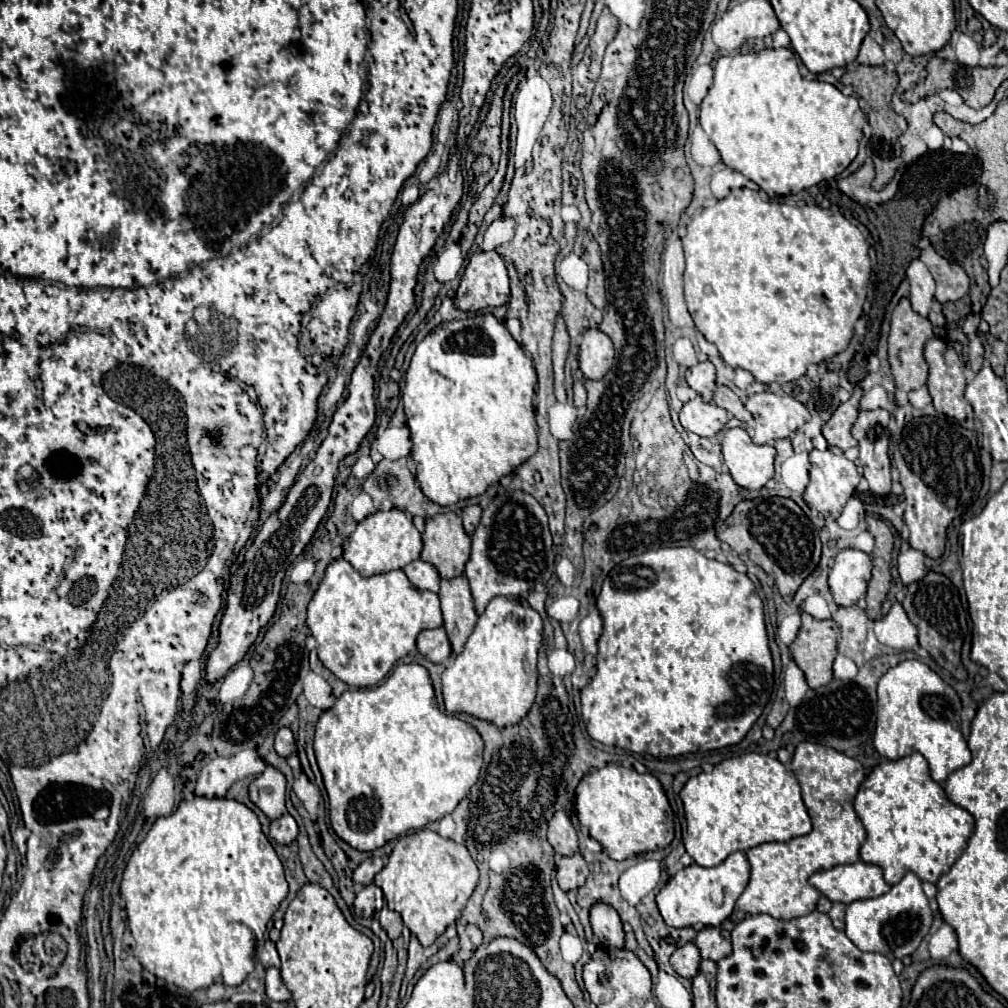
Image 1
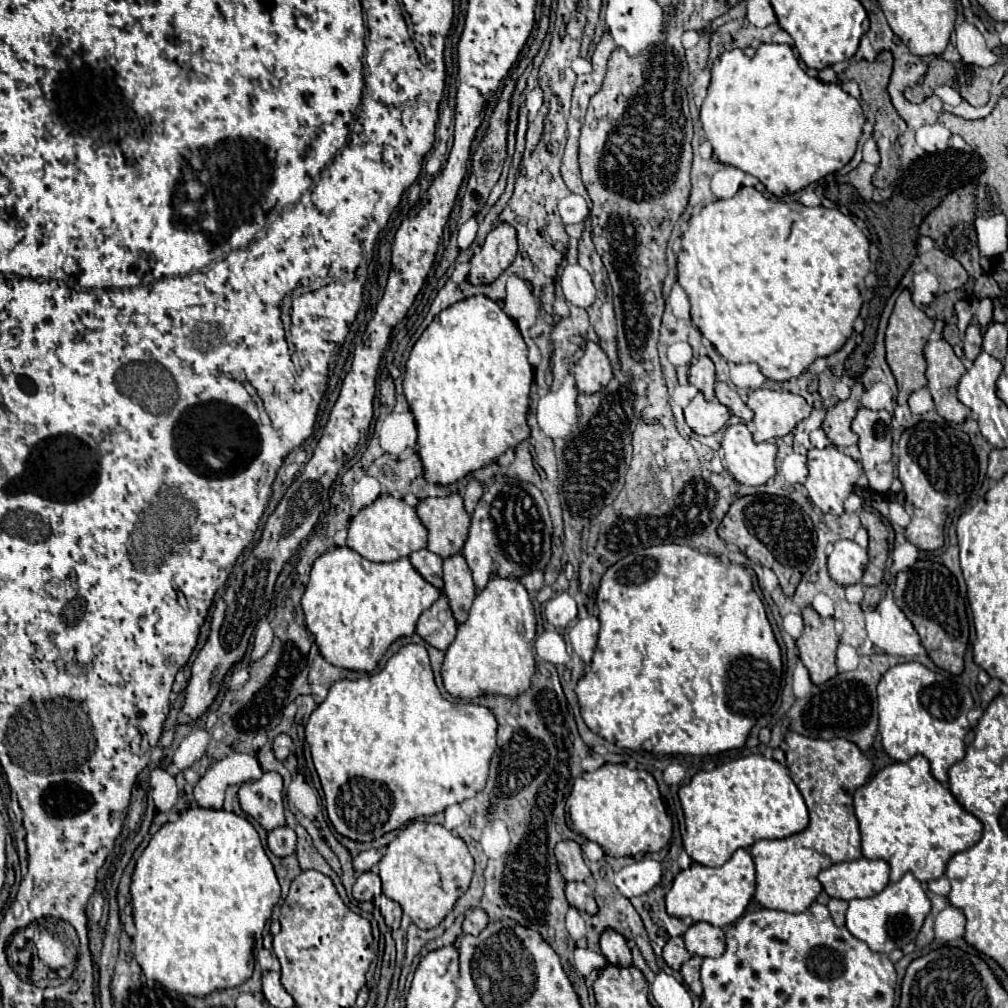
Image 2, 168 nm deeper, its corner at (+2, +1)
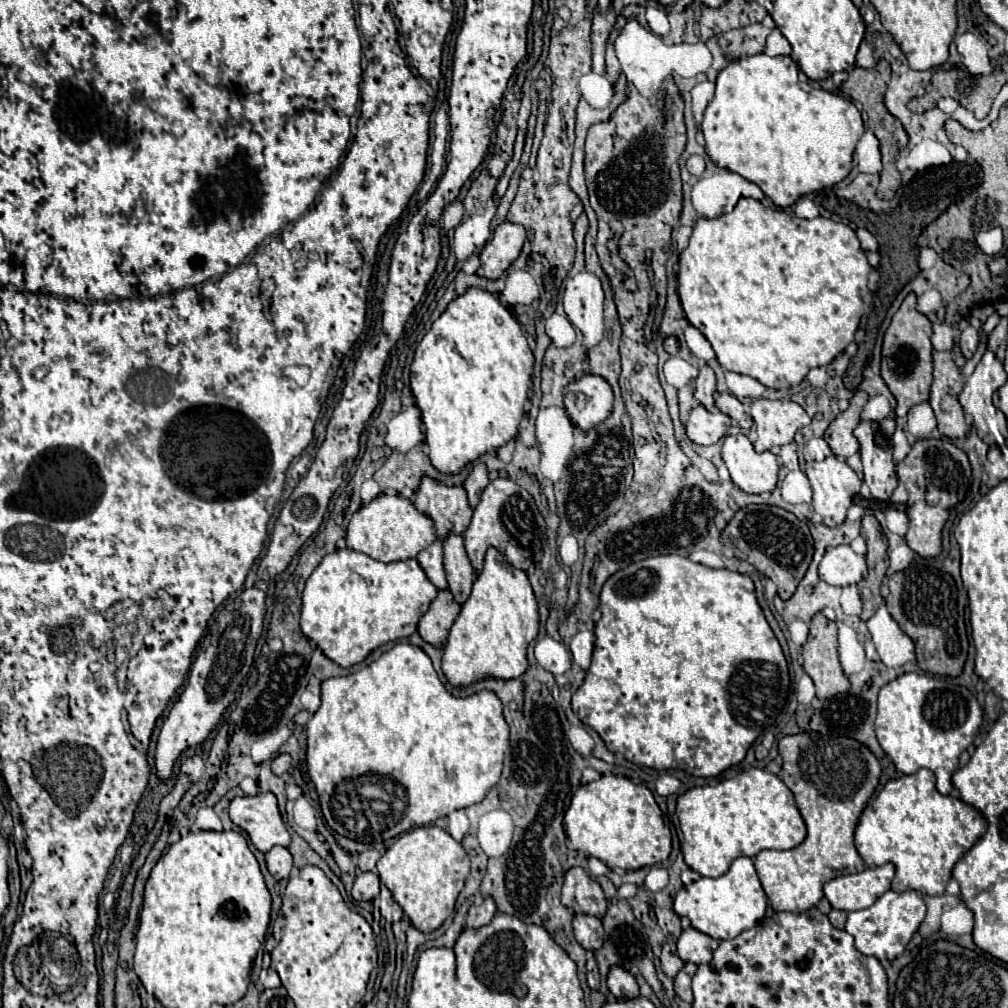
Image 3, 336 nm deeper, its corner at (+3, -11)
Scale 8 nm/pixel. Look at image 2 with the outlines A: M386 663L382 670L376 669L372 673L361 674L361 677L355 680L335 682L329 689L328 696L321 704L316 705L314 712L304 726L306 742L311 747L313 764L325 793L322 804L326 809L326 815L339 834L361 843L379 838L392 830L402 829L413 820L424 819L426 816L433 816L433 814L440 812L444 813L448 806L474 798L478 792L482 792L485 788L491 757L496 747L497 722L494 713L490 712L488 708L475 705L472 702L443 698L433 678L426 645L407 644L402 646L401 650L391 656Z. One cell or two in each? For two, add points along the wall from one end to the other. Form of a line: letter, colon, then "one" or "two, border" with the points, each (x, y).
A: one

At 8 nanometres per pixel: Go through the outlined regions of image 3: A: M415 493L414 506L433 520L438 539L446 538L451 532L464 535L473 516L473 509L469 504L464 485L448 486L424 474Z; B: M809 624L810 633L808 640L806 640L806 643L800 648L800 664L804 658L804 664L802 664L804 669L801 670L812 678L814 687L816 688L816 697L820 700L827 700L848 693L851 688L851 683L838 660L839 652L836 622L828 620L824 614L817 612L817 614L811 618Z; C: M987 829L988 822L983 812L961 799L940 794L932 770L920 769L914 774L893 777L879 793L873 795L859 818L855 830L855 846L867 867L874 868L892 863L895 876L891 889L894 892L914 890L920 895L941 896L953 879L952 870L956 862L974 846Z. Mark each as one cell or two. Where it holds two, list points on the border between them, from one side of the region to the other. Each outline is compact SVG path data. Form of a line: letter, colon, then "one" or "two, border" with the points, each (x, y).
A: one
B: one
C: one

